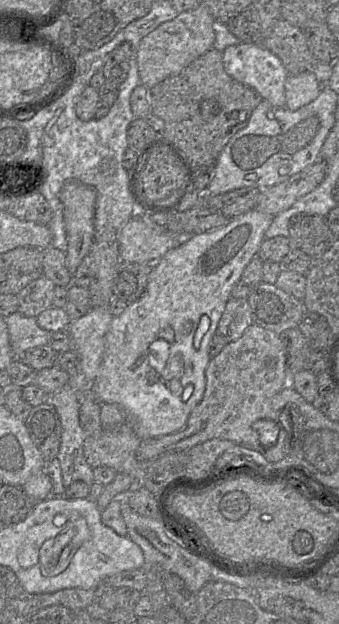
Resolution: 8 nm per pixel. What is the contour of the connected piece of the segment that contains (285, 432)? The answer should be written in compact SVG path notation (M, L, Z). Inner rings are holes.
M257 324L250 325L239 339L227 343L219 354L211 357L205 377L203 398L191 411L185 427L171 434L142 440L137 458L150 461L165 453L189 450L197 444L218 438L258 451L268 462L281 461L290 449L291 418L287 420L286 412L272 408L273 397L288 385L286 351L280 335ZM258 420L280 423L274 445L261 444L258 432L253 429Z

